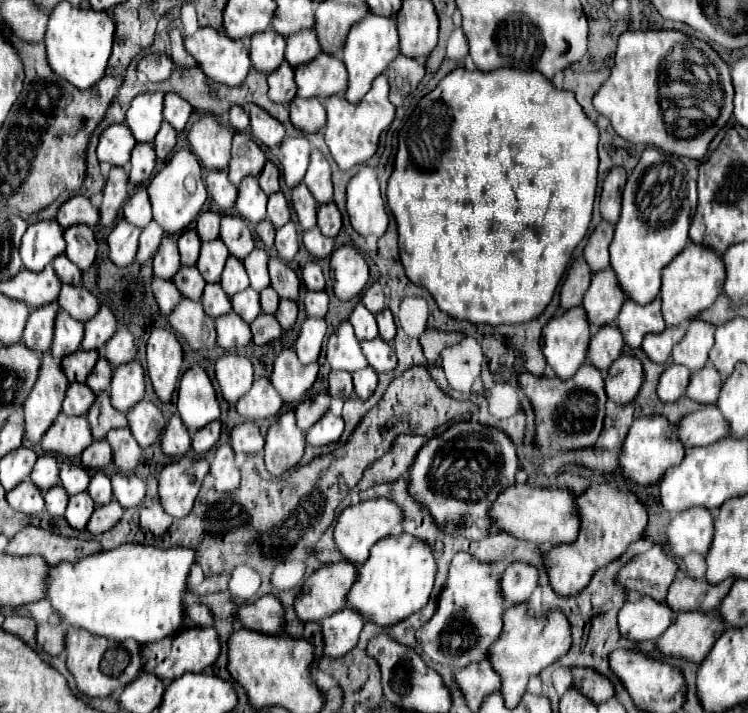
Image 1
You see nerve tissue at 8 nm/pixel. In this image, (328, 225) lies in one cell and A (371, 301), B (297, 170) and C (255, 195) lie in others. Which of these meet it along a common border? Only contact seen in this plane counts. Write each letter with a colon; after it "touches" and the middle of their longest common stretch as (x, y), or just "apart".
A: apart
B: apart
C: apart

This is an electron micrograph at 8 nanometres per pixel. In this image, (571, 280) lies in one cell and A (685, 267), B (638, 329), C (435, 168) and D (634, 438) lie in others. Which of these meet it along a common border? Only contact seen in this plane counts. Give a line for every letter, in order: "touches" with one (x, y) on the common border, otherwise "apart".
A: apart
B: apart
C: touches (564, 274)
D: apart

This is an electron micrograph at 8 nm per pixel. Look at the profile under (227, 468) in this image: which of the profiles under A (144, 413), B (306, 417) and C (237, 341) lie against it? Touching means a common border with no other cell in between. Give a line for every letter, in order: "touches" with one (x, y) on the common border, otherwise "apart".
A: apart
B: apart
C: apart

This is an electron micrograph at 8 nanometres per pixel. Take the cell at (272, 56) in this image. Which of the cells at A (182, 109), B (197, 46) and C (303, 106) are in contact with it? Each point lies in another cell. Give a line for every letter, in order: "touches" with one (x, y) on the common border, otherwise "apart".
A: apart
B: touches (249, 53)
C: apart

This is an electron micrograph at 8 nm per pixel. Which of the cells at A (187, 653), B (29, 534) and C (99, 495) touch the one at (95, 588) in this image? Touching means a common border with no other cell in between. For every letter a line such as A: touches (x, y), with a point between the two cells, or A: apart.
A: touches (165, 637)
B: touches (75, 560)
C: apart

